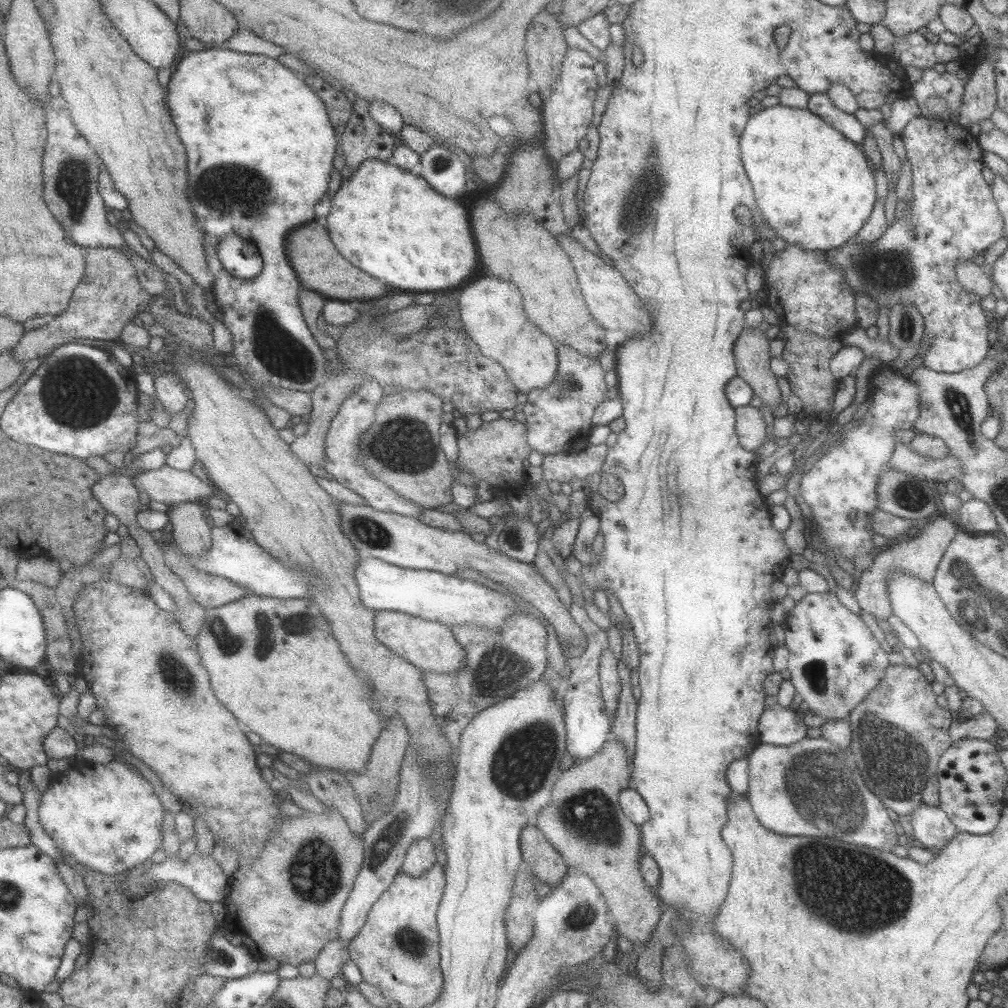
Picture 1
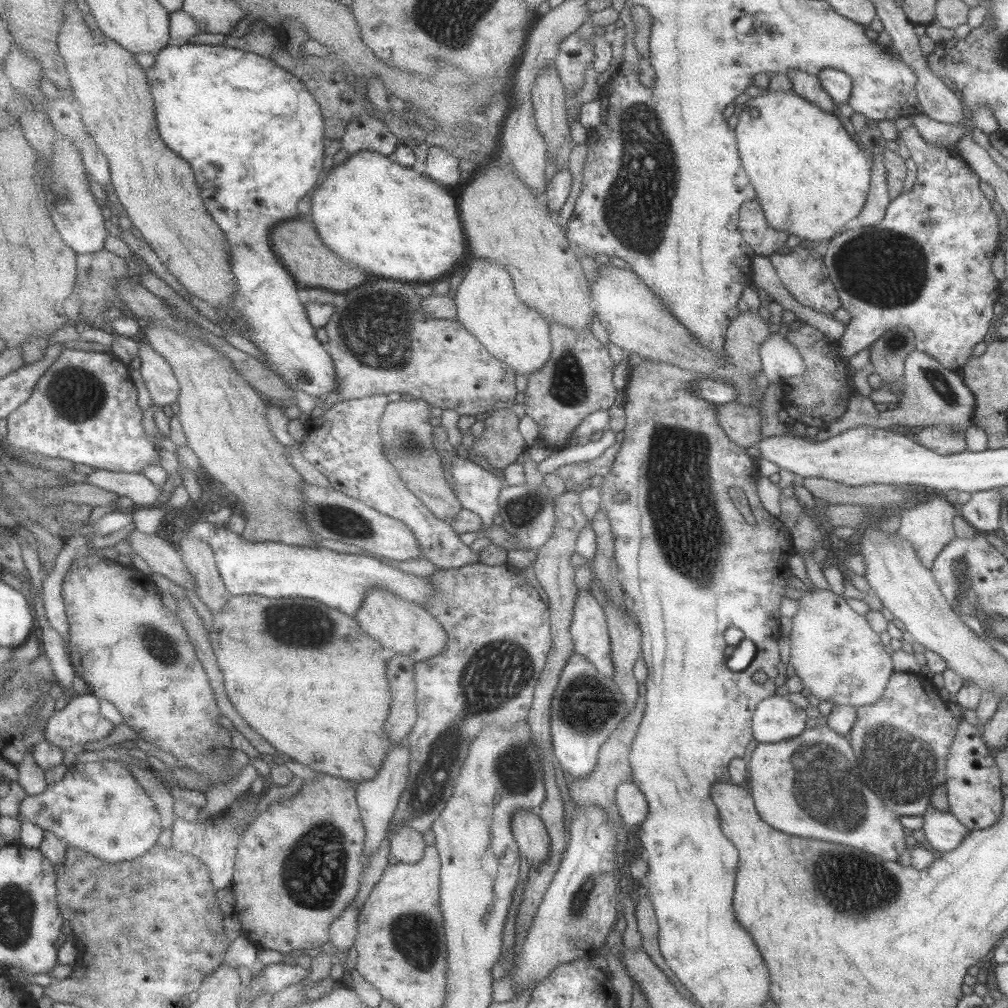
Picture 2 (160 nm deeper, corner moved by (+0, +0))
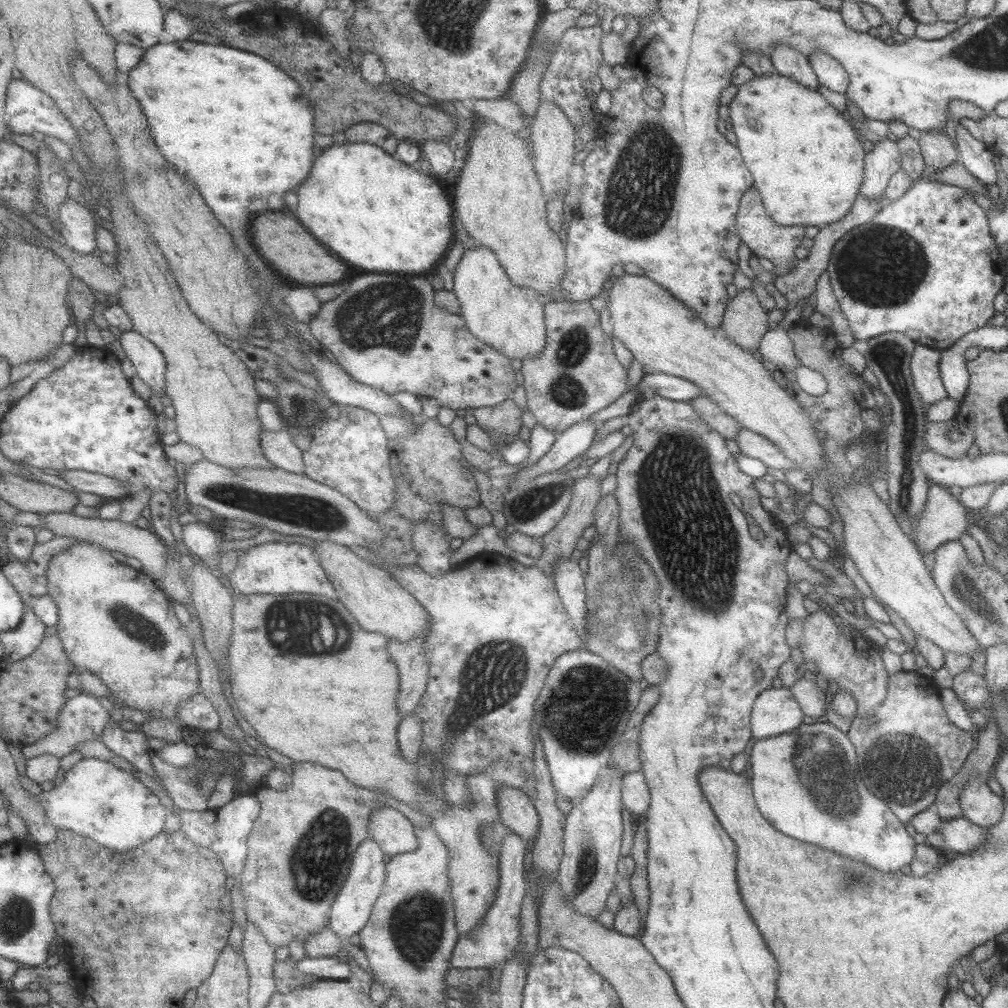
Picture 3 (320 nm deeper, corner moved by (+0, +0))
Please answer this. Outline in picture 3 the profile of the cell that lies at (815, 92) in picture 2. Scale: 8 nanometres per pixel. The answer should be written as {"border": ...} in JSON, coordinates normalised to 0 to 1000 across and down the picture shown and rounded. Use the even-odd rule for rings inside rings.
{"border":[[[769,45],[762,57],[766,62],[766,66],[773,73],[782,75],[785,79],[792,81],[793,85],[811,90],[812,79],[799,55],[792,53],[784,46]]]}

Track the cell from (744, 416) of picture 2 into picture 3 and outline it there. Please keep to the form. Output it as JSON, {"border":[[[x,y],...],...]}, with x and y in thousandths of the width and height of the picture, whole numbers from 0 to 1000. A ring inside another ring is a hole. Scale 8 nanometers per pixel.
{"border":[[[695,392],[681,399],[699,421],[718,436],[729,437],[731,427],[736,426],[728,415],[721,413],[703,394]]]}

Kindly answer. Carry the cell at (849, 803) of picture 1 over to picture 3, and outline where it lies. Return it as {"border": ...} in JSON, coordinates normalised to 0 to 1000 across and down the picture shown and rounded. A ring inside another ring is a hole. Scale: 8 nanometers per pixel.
{"border":[[[821,716],[796,717],[790,723],[771,730],[751,733],[745,740],[743,751],[747,792],[755,810],[779,829],[814,839],[872,865],[890,865],[894,859],[903,856],[909,837],[884,803],[860,786],[859,779],[850,772],[849,747],[846,744],[841,730]]]}

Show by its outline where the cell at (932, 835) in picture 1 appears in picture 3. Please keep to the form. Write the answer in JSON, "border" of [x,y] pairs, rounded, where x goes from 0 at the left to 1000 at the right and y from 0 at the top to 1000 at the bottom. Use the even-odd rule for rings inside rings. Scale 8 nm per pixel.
{"border":[[[957,811],[935,813],[931,823],[938,837],[949,847],[962,847],[978,835],[978,822],[966,818]]]}

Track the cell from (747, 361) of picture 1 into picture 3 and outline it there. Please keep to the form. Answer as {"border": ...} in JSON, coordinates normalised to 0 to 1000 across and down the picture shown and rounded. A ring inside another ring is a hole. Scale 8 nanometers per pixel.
{"border":[[[735,287],[721,297],[714,323],[724,338],[748,351],[749,346],[757,343],[762,318],[761,309],[755,305],[747,287]]]}

